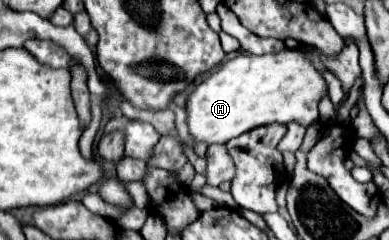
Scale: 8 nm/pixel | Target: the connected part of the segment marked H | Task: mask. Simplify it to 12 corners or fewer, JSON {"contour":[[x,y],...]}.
{"contour":[[300,50],[236,54],[188,96],[196,142],[310,126],[328,94]]}

